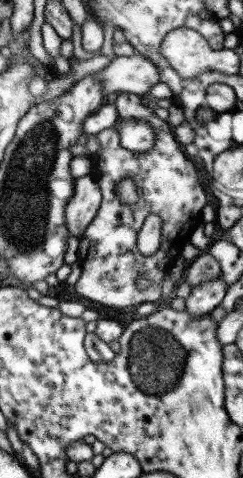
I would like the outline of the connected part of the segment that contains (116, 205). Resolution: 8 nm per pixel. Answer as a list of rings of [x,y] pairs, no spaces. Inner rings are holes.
[[[121,92],[114,95],[110,100],[114,107],[116,107],[119,118],[116,120],[114,126],[106,128],[96,135],[98,151],[90,156],[93,161],[93,174],[96,177],[98,188],[100,188],[101,192],[101,203],[90,224],[84,228],[81,236],[74,241],[77,247],[77,261],[80,263],[80,270],[82,272],[80,272],[80,278],[73,284],[73,288],[80,297],[87,298],[92,302],[98,302],[98,304],[112,308],[126,308],[126,306],[153,302],[157,298],[160,298],[160,287],[158,286],[160,286],[160,282],[165,278],[176,257],[179,256],[180,248],[188,242],[192,231],[204,224],[201,220],[201,208],[206,204],[206,196],[202,186],[198,183],[196,169],[194,169],[192,161],[183,153],[183,146],[173,136],[172,127],[152,113],[152,110],[155,108],[156,99],[150,96],[150,93],[135,95]],[[123,120],[142,120],[143,122],[148,122],[150,127],[153,128],[155,135],[154,149],[147,152],[132,152],[122,148],[117,134],[117,122],[123,122]],[[126,177],[132,179],[134,188],[136,188],[138,200],[134,201],[134,203],[122,203],[120,197],[116,195],[116,189],[114,189],[116,188],[116,182]],[[148,214],[156,214],[162,220],[162,232],[160,233],[160,243],[158,243],[156,252],[144,256],[136,248],[136,237],[138,230],[140,230],[144,222],[144,218]],[[138,274],[148,279],[150,286],[156,287],[137,290],[134,279],[136,279],[135,277]]]

